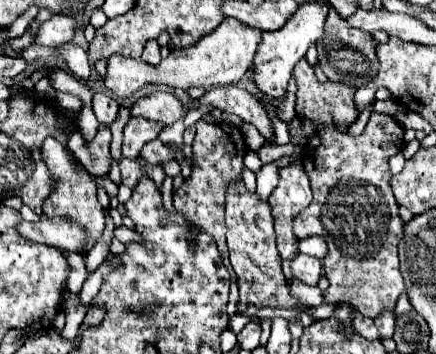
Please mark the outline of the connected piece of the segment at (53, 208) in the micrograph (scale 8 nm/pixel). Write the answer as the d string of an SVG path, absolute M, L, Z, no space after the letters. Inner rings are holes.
M47 137L43 141L41 147L41 159L45 161L51 177L53 177L53 191L51 195L43 201L43 213L47 217L55 217L55 215L65 215L75 219L79 225L83 225L89 233L89 243L85 247L85 251L89 251L93 247L93 243L97 241L97 237L101 235L103 227L105 227L105 217L103 217L103 207L97 201L97 185L93 175L87 171L87 167L75 157L75 153L59 143L55 137Z

